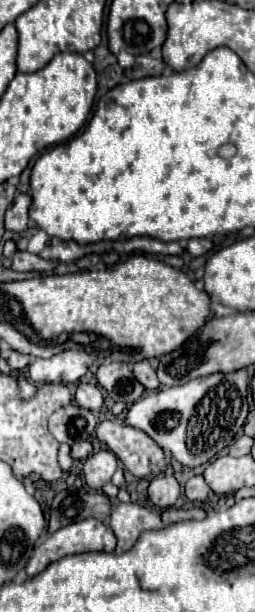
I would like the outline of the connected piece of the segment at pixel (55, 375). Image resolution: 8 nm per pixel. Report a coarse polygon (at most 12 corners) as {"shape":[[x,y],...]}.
{"shape":[[85,351],[33,359],[35,383],[75,383],[91,365]]}

